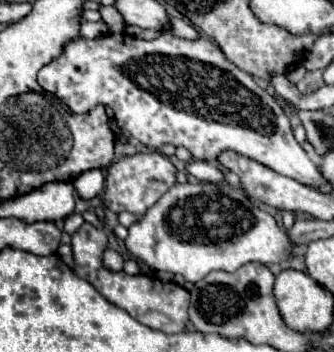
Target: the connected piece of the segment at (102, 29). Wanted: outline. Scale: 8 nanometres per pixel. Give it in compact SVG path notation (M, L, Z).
M81 20L81 24L79 24L79 34L81 34L83 38L101 38L101 36L107 34L107 32L109 32L109 26L107 26L103 20L99 20L99 22Z

